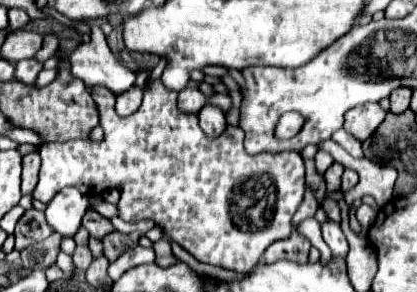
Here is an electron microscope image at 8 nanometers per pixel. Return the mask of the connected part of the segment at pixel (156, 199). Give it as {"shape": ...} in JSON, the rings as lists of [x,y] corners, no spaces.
{"shape":[[[159,80],[145,92],[141,108],[127,118],[117,116],[115,94],[109,88],[93,86],[91,96],[99,110],[103,140],[43,144],[39,148],[41,174],[37,188],[32,192],[35,200],[47,204],[53,194],[65,186],[75,186],[85,196],[99,196],[109,188],[119,188],[119,218],[125,222],[153,220],[163,228],[165,240],[181,244],[199,262],[235,272],[253,270],[269,244],[291,234],[293,212],[299,208],[305,194],[305,166],[299,152],[251,156],[243,150],[243,132],[237,126],[227,126],[219,138],[207,138],[197,124],[197,116],[179,112],[177,92],[169,92]]]}

